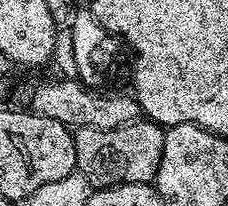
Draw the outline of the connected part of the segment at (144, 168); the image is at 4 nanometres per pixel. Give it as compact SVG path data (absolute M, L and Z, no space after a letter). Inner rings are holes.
M149 121L129 123L120 129L84 129L74 131L76 169L90 182L91 188L116 185L153 184L158 178L160 157L164 157L165 130Z

